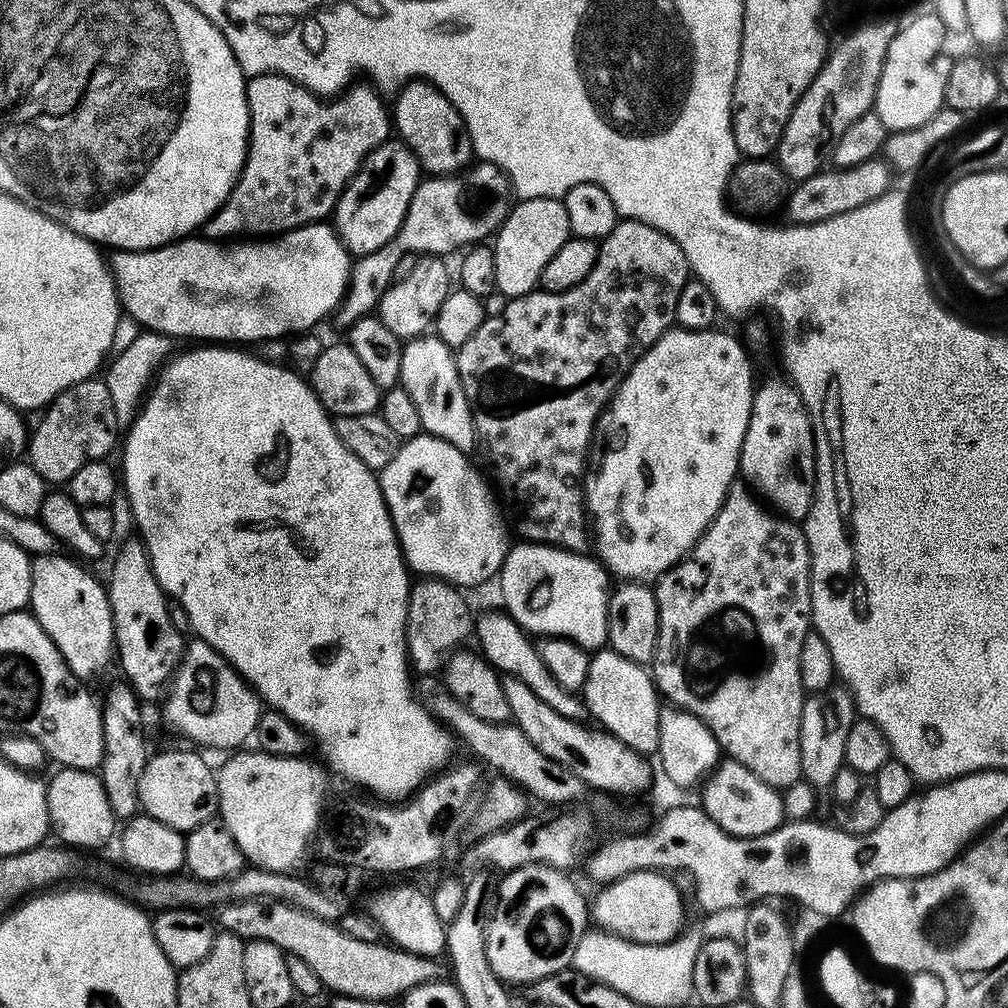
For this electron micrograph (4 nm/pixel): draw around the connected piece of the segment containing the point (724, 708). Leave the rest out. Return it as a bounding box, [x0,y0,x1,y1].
[650,483,812,790]

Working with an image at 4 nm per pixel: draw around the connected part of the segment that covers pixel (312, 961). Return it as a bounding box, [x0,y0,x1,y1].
[217,901,449,1000]

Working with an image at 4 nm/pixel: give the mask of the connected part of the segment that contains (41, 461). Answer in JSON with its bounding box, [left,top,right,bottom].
[26,379,117,485]

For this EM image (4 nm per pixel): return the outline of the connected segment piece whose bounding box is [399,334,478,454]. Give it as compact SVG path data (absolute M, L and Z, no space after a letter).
M425 334L404 344L399 387L404 388L410 398L414 398L421 429L427 435L442 438L465 454L471 453L472 447L477 447L476 424L472 420L472 411L462 390L456 357L453 349L447 348L436 335Z

